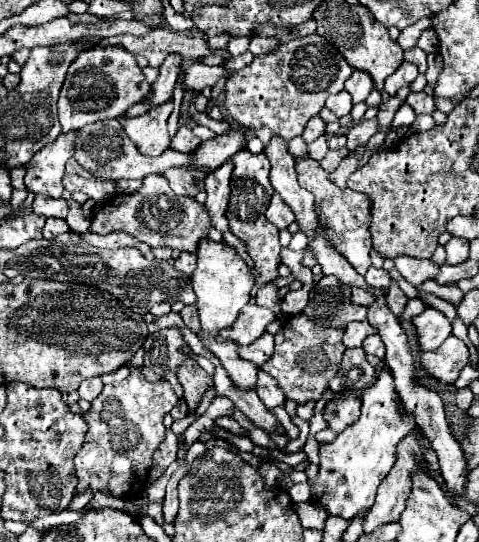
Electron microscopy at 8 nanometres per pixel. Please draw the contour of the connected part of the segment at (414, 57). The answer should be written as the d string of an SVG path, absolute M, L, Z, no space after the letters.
M417 46L404 51L404 60L415 64L419 70L419 73L424 74L427 70L427 55Z

